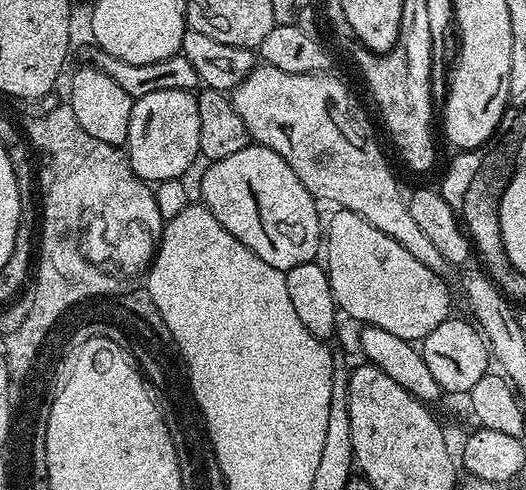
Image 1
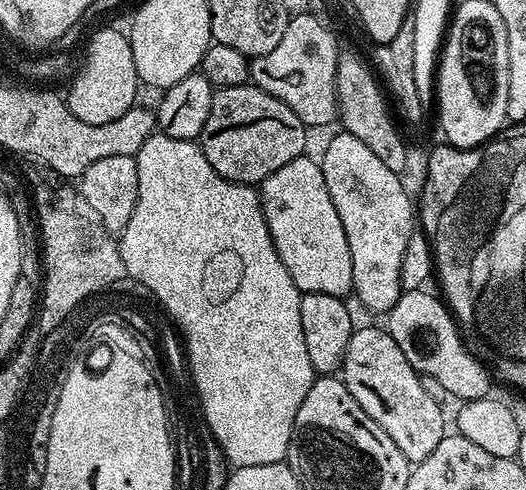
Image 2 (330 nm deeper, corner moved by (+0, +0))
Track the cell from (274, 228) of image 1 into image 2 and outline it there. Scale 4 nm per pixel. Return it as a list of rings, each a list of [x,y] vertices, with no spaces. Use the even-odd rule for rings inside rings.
[[[305,154],[294,158],[286,162],[286,166],[274,170],[274,174],[261,180],[258,185],[260,205],[274,246],[278,250],[278,258],[282,258],[290,278],[294,278],[296,289],[302,294],[317,292],[344,298],[352,292],[354,282],[354,266],[350,262],[350,242],[346,242],[346,230],[342,230],[342,218],[338,218],[338,210],[334,210],[330,190],[326,190],[326,178],[322,178],[319,163],[315,159],[311,160],[310,156]]]

